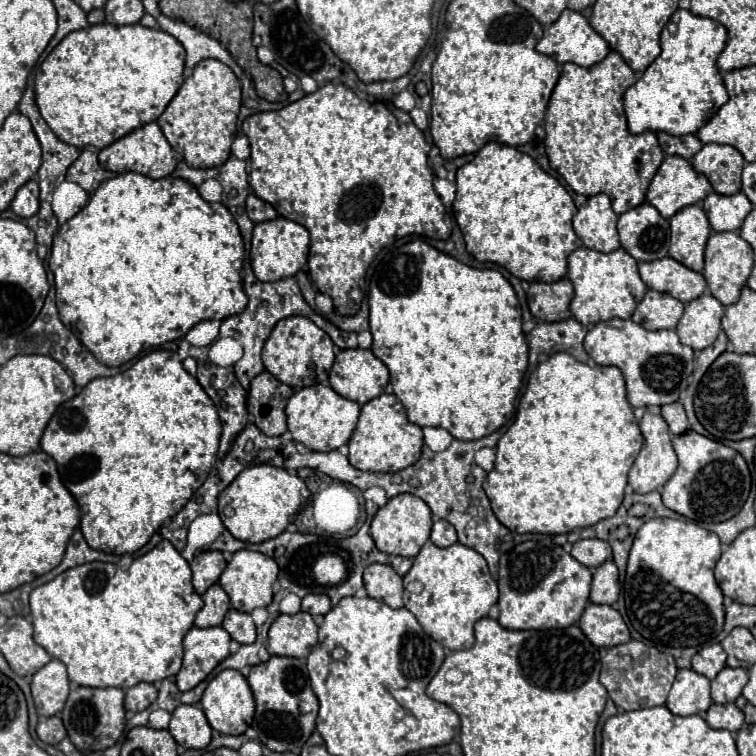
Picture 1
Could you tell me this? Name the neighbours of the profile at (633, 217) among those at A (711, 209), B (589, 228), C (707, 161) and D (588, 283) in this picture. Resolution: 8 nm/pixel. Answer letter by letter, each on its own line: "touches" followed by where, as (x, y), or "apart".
A: apart
B: touches (617, 231)
C: apart
D: touches (629, 254)

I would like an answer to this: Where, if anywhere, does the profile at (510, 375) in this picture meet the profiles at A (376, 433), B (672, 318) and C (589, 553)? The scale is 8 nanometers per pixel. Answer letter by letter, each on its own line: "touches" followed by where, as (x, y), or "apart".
A: touches (405, 409)
B: apart
C: apart

